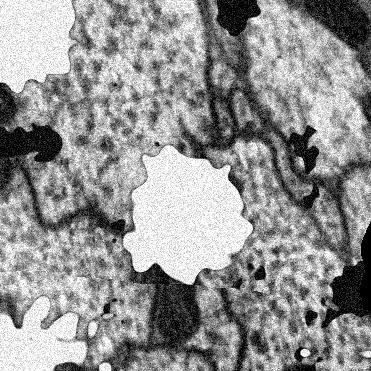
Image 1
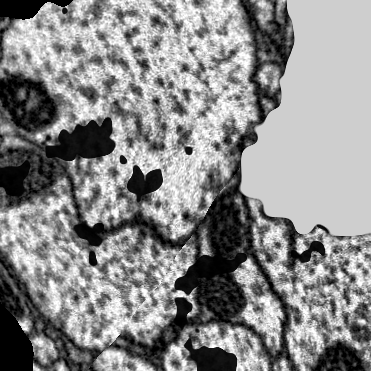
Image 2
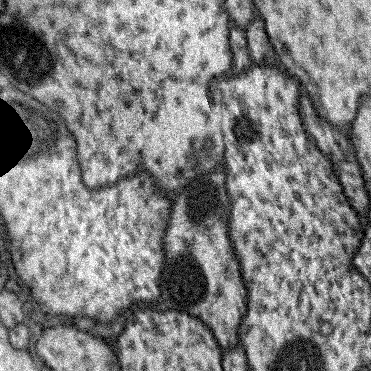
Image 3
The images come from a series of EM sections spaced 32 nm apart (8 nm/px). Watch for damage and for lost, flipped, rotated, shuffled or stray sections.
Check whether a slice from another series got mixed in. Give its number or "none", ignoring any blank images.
none

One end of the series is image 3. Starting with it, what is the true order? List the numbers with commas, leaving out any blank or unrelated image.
3, 2, 1

